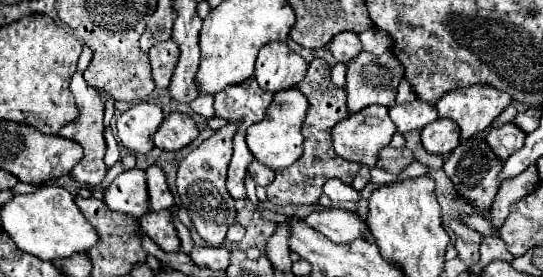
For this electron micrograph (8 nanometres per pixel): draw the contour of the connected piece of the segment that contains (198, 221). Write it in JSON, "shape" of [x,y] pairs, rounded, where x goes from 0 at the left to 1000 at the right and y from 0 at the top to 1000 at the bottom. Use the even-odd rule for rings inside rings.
{"shape":[[[420,440],[405,469],[398,469],[383,505],[376,505],[365,534],[357,534],[328,606],[328,700],[335,722],[335,744],[346,758],[354,809],[361,838],[387,881],[387,888],[409,888],[416,866],[420,823],[431,809],[435,751],[424,700],[416,700],[416,614],[420,585],[427,570],[427,498],[438,469],[438,440]]]}

